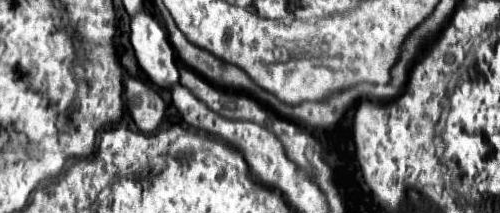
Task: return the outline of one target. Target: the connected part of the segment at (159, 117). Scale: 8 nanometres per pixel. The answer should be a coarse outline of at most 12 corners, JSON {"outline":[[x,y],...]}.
{"outline":[[127,79],[127,111],[143,133],[165,121],[165,103],[157,91]]}

